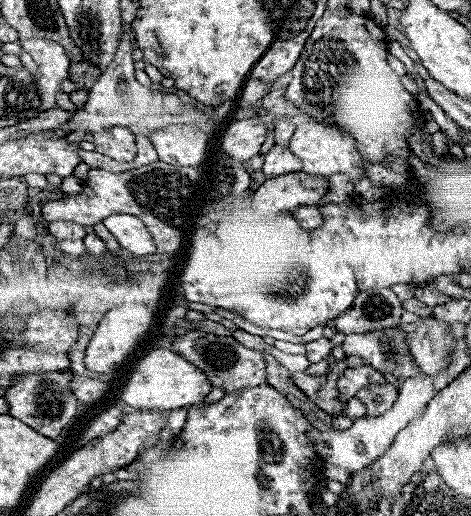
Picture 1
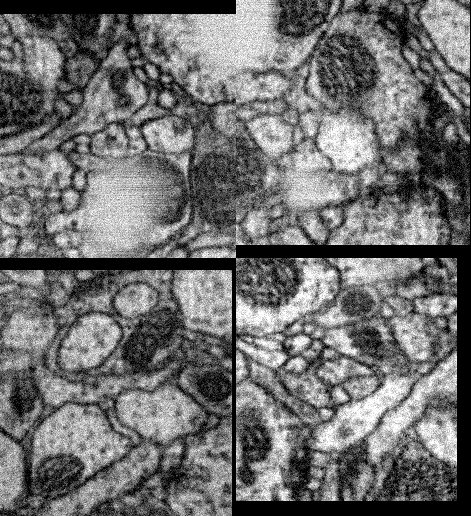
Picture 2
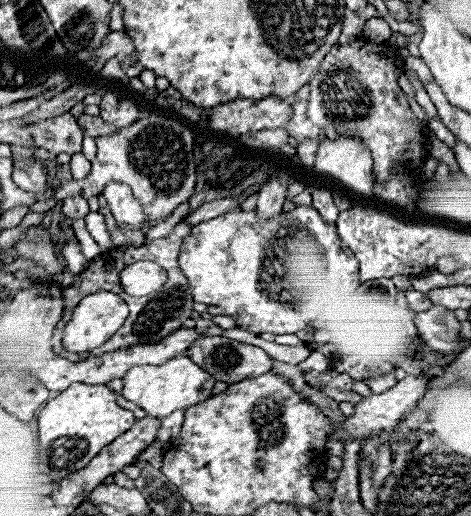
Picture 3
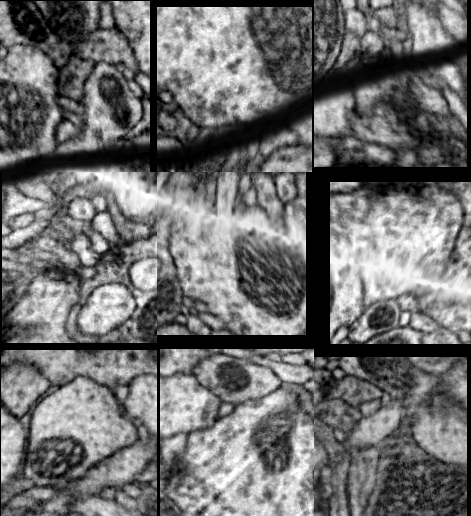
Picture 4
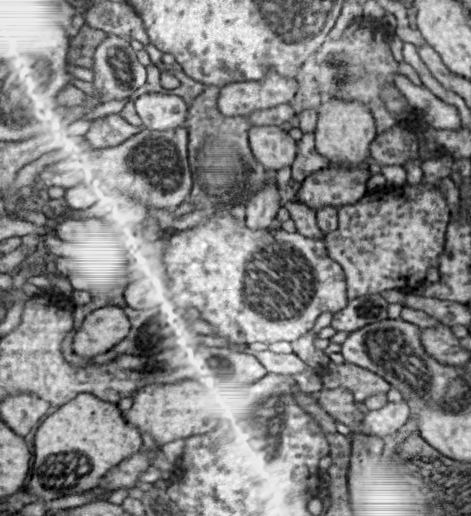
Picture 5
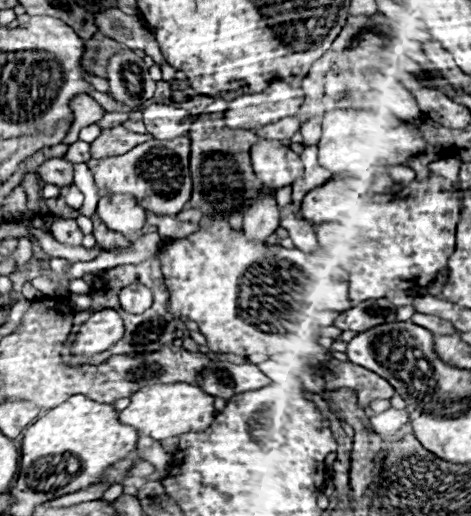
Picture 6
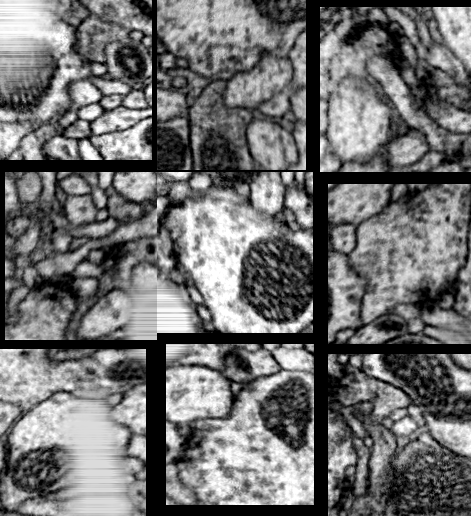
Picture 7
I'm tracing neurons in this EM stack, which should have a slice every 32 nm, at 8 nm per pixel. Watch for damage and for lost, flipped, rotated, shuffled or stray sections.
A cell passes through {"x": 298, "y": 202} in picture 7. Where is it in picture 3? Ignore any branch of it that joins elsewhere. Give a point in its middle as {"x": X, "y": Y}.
{"x": 322, "y": 198}

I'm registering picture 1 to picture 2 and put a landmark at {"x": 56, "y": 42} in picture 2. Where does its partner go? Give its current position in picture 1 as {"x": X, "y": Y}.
{"x": 62, "y": 47}

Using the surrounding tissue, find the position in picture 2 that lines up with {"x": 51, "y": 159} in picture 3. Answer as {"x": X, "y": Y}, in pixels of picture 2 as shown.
{"x": 40, "y": 196}

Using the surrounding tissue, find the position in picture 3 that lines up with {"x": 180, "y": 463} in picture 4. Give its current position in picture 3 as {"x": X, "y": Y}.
{"x": 175, "y": 439}

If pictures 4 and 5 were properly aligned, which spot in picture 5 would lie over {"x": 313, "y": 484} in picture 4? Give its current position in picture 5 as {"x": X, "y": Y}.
{"x": 304, "y": 480}

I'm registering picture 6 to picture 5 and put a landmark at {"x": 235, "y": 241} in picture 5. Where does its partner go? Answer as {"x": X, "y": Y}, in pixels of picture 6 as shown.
{"x": 231, "y": 255}

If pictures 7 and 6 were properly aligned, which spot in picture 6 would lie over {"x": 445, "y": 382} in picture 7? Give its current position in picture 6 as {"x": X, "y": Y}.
{"x": 432, "y": 375}

